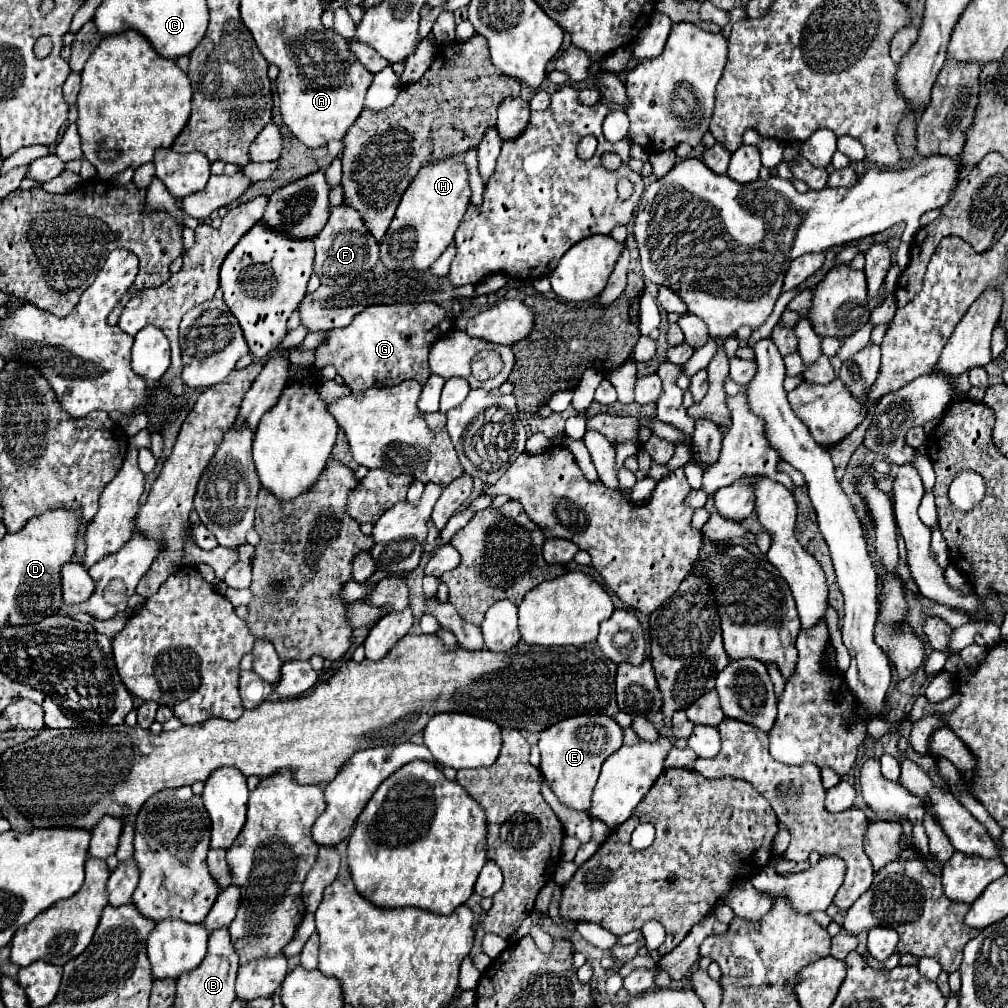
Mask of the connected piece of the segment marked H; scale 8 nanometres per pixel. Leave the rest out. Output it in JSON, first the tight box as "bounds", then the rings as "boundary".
{"bounds":[380,156,470,270],"boundary":[[[462,156],[424,164],[398,204],[388,234],[380,244],[380,260],[390,270],[428,270],[452,242],[468,202],[470,186]]]}

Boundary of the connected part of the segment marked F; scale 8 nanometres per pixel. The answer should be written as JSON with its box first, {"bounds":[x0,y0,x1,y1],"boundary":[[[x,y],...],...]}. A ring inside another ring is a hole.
{"bounds":[314,204,378,286],"boundary":[[[340,204],[330,210],[330,218],[322,228],[322,232],[316,234],[314,244],[316,244],[314,272],[320,276],[322,284],[328,284],[328,286],[344,286],[352,282],[360,272],[370,270],[378,262],[376,238],[368,234],[368,228],[364,226],[362,218],[348,204]]]}

